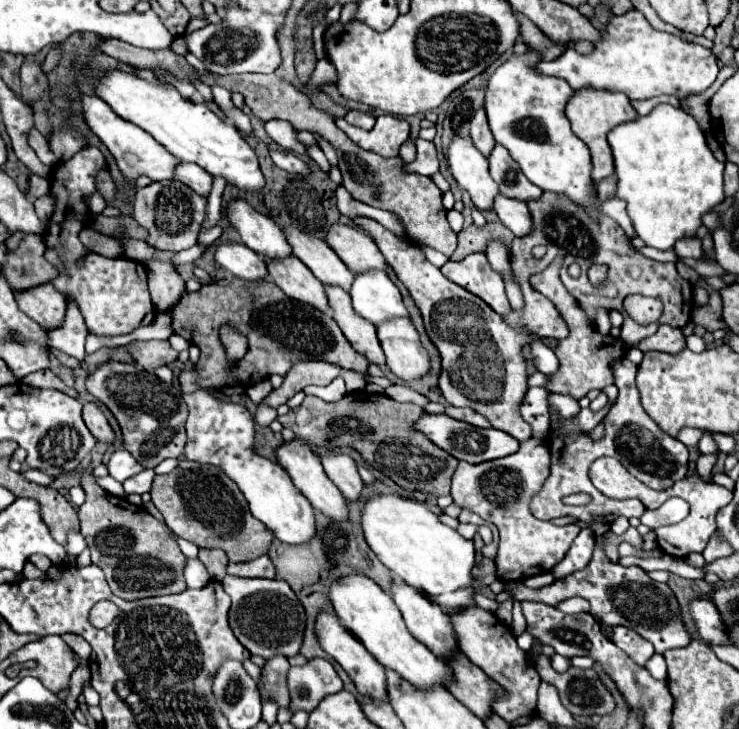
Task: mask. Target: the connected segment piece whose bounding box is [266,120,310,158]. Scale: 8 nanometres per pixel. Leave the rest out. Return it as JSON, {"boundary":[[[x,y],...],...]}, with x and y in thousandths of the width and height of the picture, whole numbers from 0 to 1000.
{"boundary":[[[365,165],[365,167],[360,167],[360,181],[382,206],[392,206],[409,217],[419,217],[414,200],[403,192],[401,178],[390,167],[368,167]]]}

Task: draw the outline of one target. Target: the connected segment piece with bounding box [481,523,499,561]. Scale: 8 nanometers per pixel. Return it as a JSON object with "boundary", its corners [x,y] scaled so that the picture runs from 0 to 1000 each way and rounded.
{"boundary":[[[659,717],[659,719],[667,730],[667,743],[664,746],[656,748],[652,752],[651,757],[656,764],[668,770],[673,753],[674,753],[674,746],[675,746],[675,733],[674,733],[674,726],[671,724],[671,722],[668,722],[664,717]]]}

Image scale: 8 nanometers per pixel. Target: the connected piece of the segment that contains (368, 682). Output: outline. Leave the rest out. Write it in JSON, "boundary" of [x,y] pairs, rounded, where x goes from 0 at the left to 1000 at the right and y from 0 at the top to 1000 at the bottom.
{"boundary":[[[433,840],[433,845],[428,845],[428,853],[425,853],[425,867],[430,872],[430,881],[433,886],[441,892],[441,897],[447,897],[471,925],[474,930],[479,933],[482,944],[487,952],[503,957],[503,960],[520,960],[522,963],[522,927],[520,927],[520,914],[493,889],[493,883],[476,872],[476,867],[471,867],[455,842],[449,840]]]}

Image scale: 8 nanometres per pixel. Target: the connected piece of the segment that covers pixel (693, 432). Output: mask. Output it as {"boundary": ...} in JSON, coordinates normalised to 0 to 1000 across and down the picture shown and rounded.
{"boundary":[[[927,586],[926,590],[920,590],[920,595],[915,598],[923,609],[928,609],[928,612],[942,612],[945,609],[945,604],[947,604],[947,598],[951,598],[953,591],[945,590],[945,587]]]}

